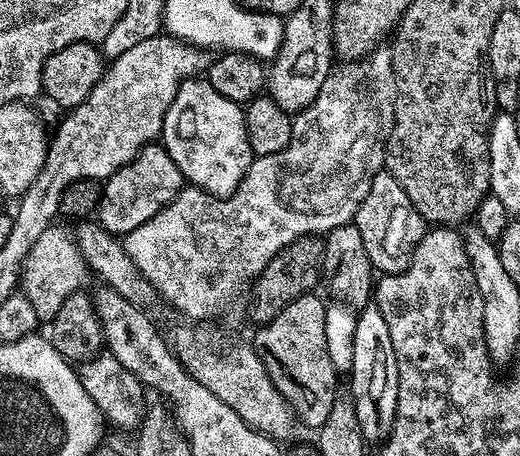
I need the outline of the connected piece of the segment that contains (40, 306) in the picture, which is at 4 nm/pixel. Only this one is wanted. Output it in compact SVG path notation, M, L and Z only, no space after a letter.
M52 225L45 229L45 233L41 233L41 237L37 237L37 241L33 241L33 247L23 258L17 279L21 284L22 295L27 298L29 305L33 305L39 320L50 321L57 317L57 309L61 309L65 297L80 290L83 271L85 264L72 232L62 231L59 225Z

